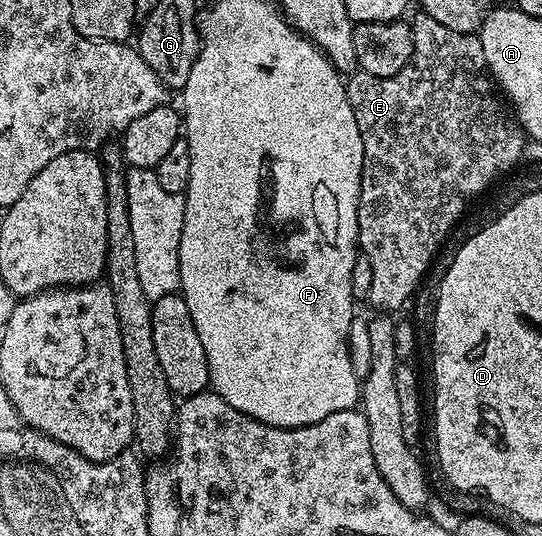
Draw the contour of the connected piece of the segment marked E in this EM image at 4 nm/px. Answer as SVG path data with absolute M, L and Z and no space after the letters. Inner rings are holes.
M416 16L411 24L413 54L402 70L393 74L395 80L391 77L367 80L367 72L356 70L346 81L349 102L353 108L359 108L357 124L363 124L361 136L367 136L367 148L363 152L379 156L379 160L395 172L395 176L361 174L357 206L358 251L369 258L372 267L369 300L387 314L395 314L418 292L430 273L432 260L456 226L458 216L466 210L467 203L481 195L495 176L509 171L525 156L525 133L493 87L479 39L449 30L449 26L441 26L437 18ZM407 172L423 172L423 176L407 176Z

